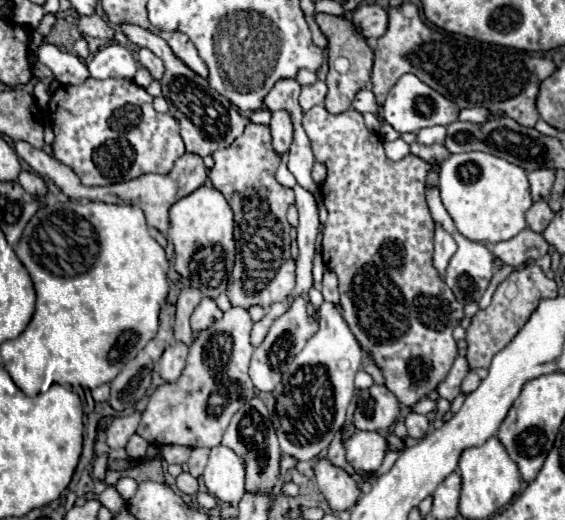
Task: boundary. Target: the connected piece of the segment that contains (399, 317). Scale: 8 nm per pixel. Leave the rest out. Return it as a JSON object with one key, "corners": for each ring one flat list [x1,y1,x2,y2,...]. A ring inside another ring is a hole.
{"corners":[[316,106,304,114,302,126,316,160,326,166,326,178,320,186,324,188,322,198,328,210,322,234,322,258,326,268,338,276,342,316,356,340,362,344,362,350,368,348,368,352,380,360,386,388,402,406,412,406,434,392,450,372,458,354,452,332,464,316,462,306,432,266,434,220,424,196,428,164,412,154,398,162,386,158,384,140,370,132,362,114,352,108,342,114,330,114,324,106]]}

